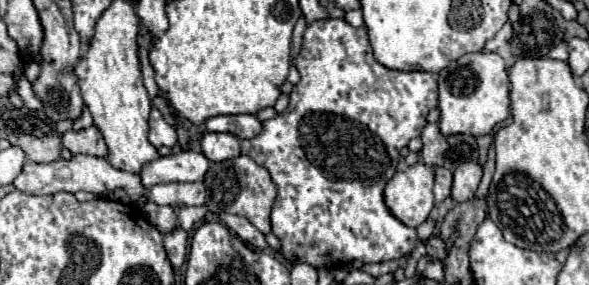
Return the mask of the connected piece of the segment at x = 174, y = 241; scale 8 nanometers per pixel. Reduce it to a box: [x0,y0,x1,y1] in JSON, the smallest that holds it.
[164,227,188,267]

